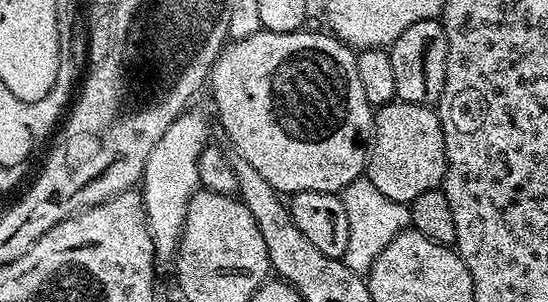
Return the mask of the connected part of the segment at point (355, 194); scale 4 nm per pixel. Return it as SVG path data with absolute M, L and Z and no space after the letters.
M366 178L350 182L350 186L343 190L342 199L346 206L346 218L350 222L350 239L346 242L342 259L346 266L350 266L350 270L367 274L374 266L378 254L382 254L382 250L394 242L399 232L411 225L412 213L409 205L386 198L386 194L382 194L382 190L378 190L378 186Z

